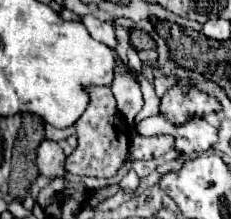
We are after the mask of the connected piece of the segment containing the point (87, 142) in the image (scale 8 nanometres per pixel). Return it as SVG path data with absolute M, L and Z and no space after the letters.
M98 86L88 92L90 106L86 112L78 118L76 136L78 136L78 148L66 158L66 172L74 176L96 176L96 178L110 178L116 176L116 172L124 166L128 160L128 126L122 120L114 94L108 86Z

